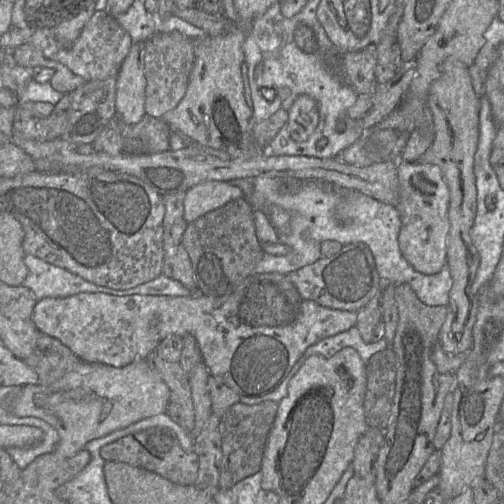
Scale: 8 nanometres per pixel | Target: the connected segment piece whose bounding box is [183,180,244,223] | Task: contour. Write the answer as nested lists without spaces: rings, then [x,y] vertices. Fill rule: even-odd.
[[[204,181],[186,191],[183,219],[191,223],[225,204],[244,198],[243,191],[227,181]]]

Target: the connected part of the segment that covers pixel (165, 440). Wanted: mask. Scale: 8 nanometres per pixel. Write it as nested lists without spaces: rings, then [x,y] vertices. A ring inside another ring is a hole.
[[[151,427],[134,434],[126,435],[100,449],[105,461],[127,463],[134,467],[154,472],[163,478],[180,485],[195,485],[199,469],[199,457],[195,452],[183,450],[176,434],[167,427]]]

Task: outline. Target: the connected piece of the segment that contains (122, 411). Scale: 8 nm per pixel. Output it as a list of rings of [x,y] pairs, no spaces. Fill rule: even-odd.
[[[145,359],[124,367],[82,361],[50,385],[22,386],[11,402],[11,413],[18,417],[37,417],[53,426],[60,437],[54,452],[70,458],[93,439],[164,413],[169,396],[168,386]]]

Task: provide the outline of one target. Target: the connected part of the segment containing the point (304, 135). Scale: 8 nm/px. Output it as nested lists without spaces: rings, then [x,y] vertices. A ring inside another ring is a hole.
[[[299,95],[288,110],[290,137],[297,142],[307,140],[319,123],[317,102],[310,96]]]

